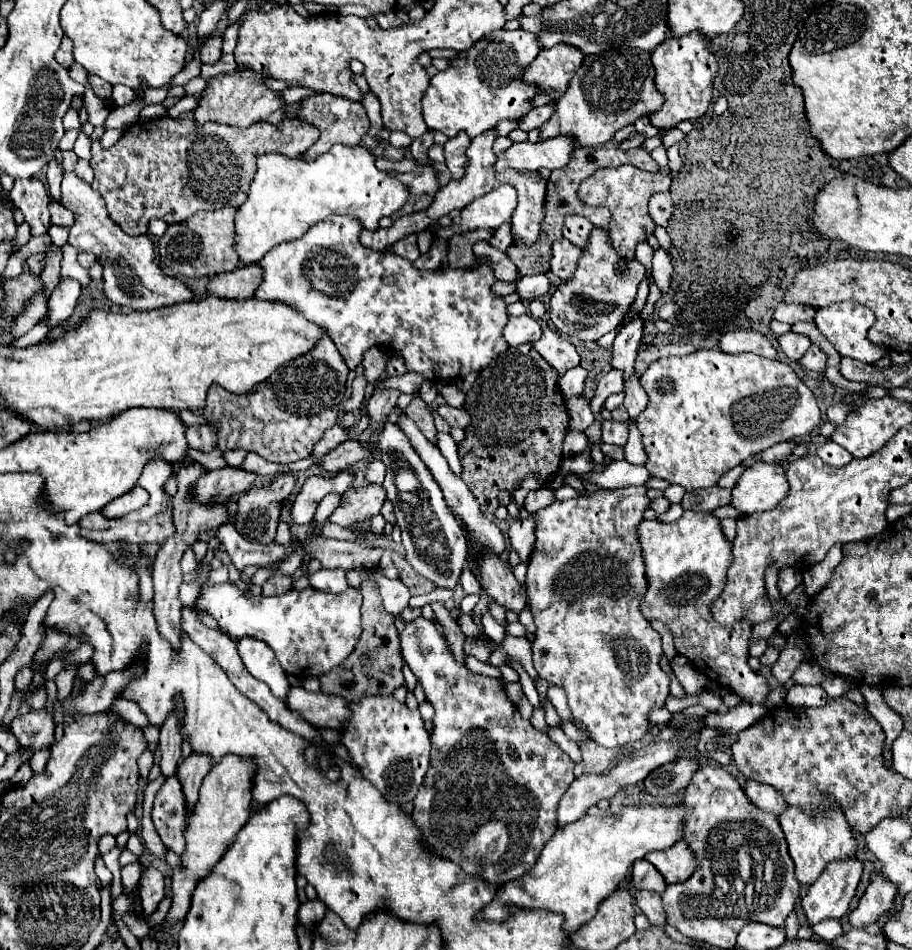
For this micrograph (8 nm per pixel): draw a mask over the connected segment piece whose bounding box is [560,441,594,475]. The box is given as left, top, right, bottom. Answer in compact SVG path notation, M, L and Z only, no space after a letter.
M590 441L588 447L582 453L578 453L578 455L574 455L570 459L564 459L560 473L566 475L568 471L572 471L572 473L580 475L580 473L586 473L586 471L594 471L594 463L592 463L592 455L590 455L592 447L594 447L594 443Z

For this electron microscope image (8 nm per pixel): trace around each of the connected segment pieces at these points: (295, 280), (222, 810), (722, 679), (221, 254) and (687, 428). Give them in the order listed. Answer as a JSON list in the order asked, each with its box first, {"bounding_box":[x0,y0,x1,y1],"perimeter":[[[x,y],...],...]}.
[{"bounding_box":[254,215,508,381],"perimeter":[[[334,215],[314,223],[300,239],[280,243],[258,263],[264,269],[264,281],[254,295],[266,301],[282,301],[302,311],[308,321],[324,327],[342,353],[348,369],[356,369],[362,363],[366,349],[382,347],[400,353],[408,371],[422,373],[430,381],[440,381],[480,371],[506,351],[508,345],[502,339],[502,329],[508,321],[506,303],[492,293],[490,285],[496,279],[486,265],[480,265],[474,271],[418,271],[408,259],[390,251],[372,251],[360,245],[360,231],[362,227],[356,219]]]},{"bounding_box":[166,755,254,927],"perimeter":[[[226,755],[204,777],[204,783],[200,787],[200,799],[198,799],[196,809],[186,825],[186,831],[184,831],[186,851],[180,857],[182,869],[174,871],[174,875],[172,875],[172,885],[170,885],[172,905],[170,905],[170,911],[166,915],[166,927],[174,927],[178,921],[182,921],[186,917],[194,887],[222,859],[224,851],[234,841],[236,833],[248,821],[250,799],[252,799],[250,775],[254,775],[254,763],[250,759],[238,759],[236,755]]]},{"bounding_box":[638,511,770,703],"perimeter":[[[684,511],[674,523],[642,521],[638,539],[648,579],[648,591],[640,603],[642,615],[666,623],[674,635],[678,655],[688,657],[710,681],[742,695],[750,703],[764,703],[770,693],[768,681],[748,667],[750,623],[738,621],[732,627],[720,627],[710,615],[710,603],[722,591],[732,559],[732,543],[726,541],[720,519],[710,513]]]},{"bounding_box":[156,207,240,279],"perimeter":[[[224,207],[218,211],[198,211],[182,223],[168,225],[166,233],[156,243],[160,267],[190,279],[214,277],[234,271],[240,263],[234,249],[234,215],[234,207]]]},{"bounding_box":[636,349,820,491],"perimeter":[[[700,349],[686,357],[666,357],[654,361],[640,377],[648,393],[648,407],[638,415],[636,425],[648,453],[646,469],[652,477],[680,485],[686,491],[714,487],[716,481],[742,461],[780,443],[800,439],[820,425],[820,409],[814,393],[800,381],[794,369],[782,361],[770,361],[754,353],[728,355]]]}]

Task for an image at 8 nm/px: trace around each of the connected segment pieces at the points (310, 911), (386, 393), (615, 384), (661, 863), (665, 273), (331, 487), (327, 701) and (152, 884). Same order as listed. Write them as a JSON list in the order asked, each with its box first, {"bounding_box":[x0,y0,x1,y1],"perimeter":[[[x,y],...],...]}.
[{"bounding_box":[298,899,326,929],"perimeter":[[[314,899],[314,901],[306,901],[306,903],[300,905],[298,919],[300,919],[300,923],[304,927],[310,927],[312,929],[312,927],[316,927],[322,921],[324,913],[326,913],[326,905],[322,901]]]},{"bounding_box":[368,389,400,425],"perimeter":[[[378,389],[372,399],[368,401],[368,413],[370,419],[378,425],[384,425],[388,421],[390,411],[396,407],[396,399],[400,397],[400,391],[396,389]]]},{"bounding_box":[590,371,624,423],"perimeter":[[[610,371],[610,373],[606,373],[606,377],[602,377],[598,381],[596,393],[590,399],[590,409],[592,409],[592,413],[594,413],[594,417],[596,417],[598,423],[604,423],[604,419],[600,415],[602,413],[602,407],[604,407],[604,401],[612,393],[620,393],[620,391],[624,391],[624,379],[622,379],[622,373],[620,371]]]},{"bounding_box":[646,841,696,883],"perimeter":[[[678,841],[670,849],[652,851],[650,855],[646,855],[646,859],[664,875],[666,883],[682,883],[696,869],[694,853],[690,853],[686,841]]]},{"bounding_box":[652,247,672,293],"perimeter":[[[654,247],[652,275],[654,275],[656,285],[660,287],[660,291],[668,293],[668,289],[670,289],[670,277],[672,277],[672,263],[670,263],[670,255],[662,247]]]},{"bounding_box":[290,475,354,525],"perimeter":[[[314,475],[314,477],[308,477],[304,481],[300,493],[296,495],[294,503],[292,503],[290,525],[310,523],[314,517],[314,511],[316,511],[316,507],[324,495],[328,495],[328,493],[340,493],[342,495],[352,483],[354,483],[354,475],[336,475],[336,477]]]},{"bounding_box":[284,687,350,729],"perimeter":[[[292,687],[284,703],[290,711],[298,713],[304,721],[312,723],[314,727],[342,729],[350,715],[350,709],[342,697],[326,695],[320,691],[312,693],[302,687]]]},{"bounding_box":[139,866,166,915],"perimeter":[[[152,866],[144,867],[139,885],[142,915],[152,915],[164,897],[166,889],[164,875]]]}]

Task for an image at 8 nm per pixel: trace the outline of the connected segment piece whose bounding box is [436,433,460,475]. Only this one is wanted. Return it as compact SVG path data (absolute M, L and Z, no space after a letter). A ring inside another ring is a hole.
M438 433L438 435L436 435L436 445L438 445L440 453L446 457L450 469L452 469L456 475L460 475L460 471L458 471L458 469L460 469L460 459L458 459L458 455L456 455L456 441L454 441L448 433Z

